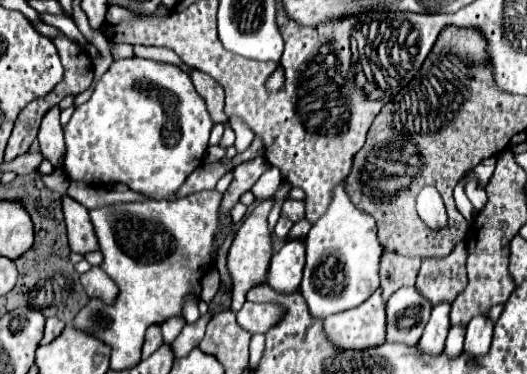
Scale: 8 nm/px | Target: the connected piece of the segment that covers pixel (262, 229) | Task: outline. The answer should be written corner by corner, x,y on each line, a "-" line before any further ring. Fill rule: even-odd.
274,196
258,202
258,206
252,210
252,214
248,214
244,220
242,220
242,226
236,230
234,234
234,240
232,240
232,246
228,250
228,260
226,260
226,266
228,266
228,274
232,278
232,310
240,310
240,306
244,304
244,298
246,298
246,292
256,286
256,284
262,284
266,280
266,270
268,270
268,264
270,264
270,256
272,256
272,246
270,246
270,232
268,232
268,224
266,224
266,218
270,214
274,206

